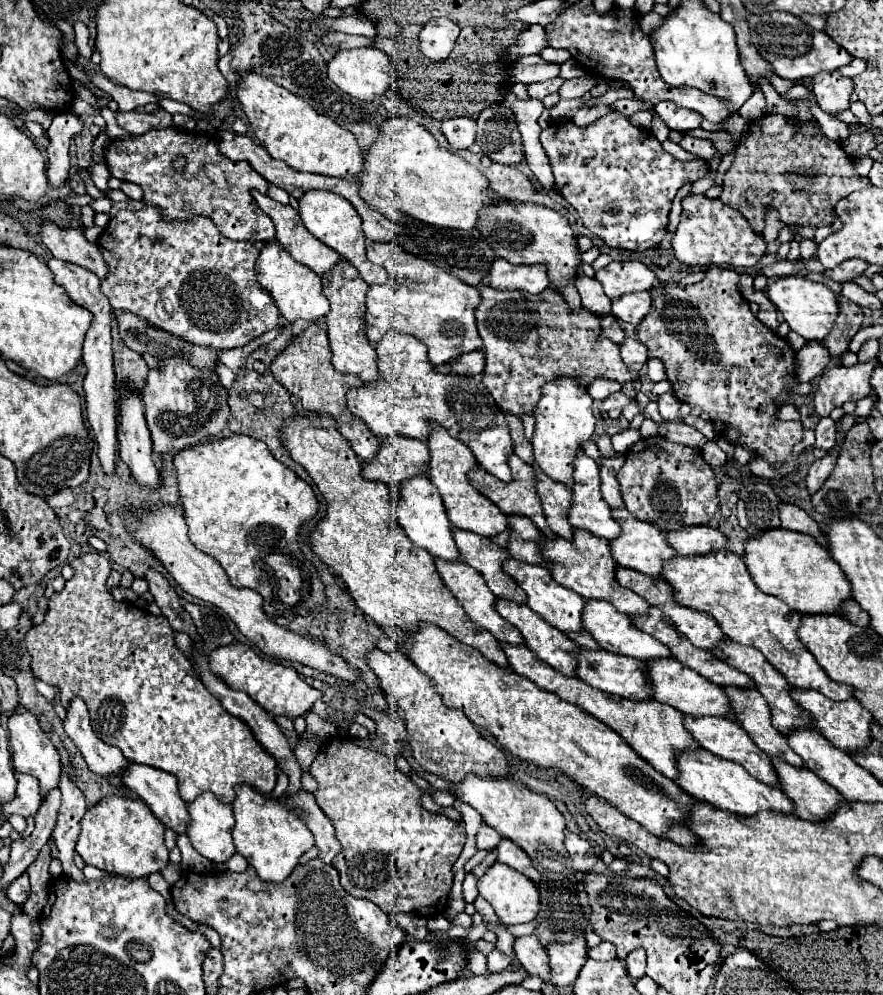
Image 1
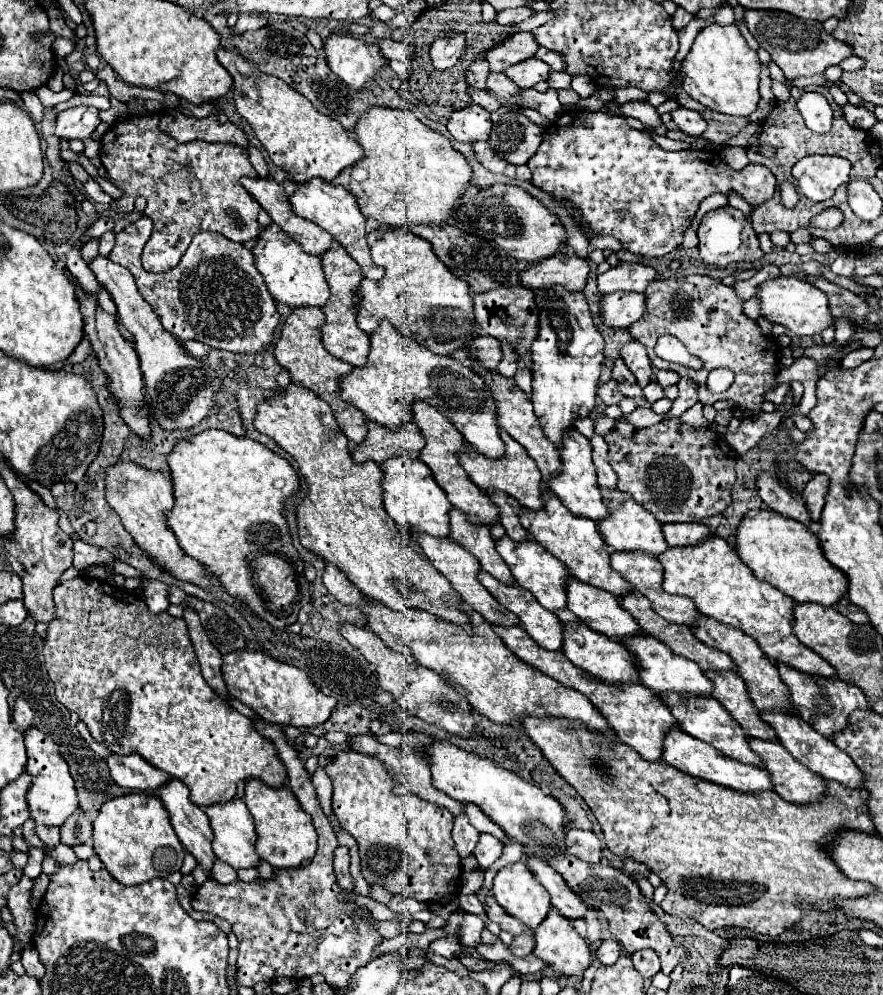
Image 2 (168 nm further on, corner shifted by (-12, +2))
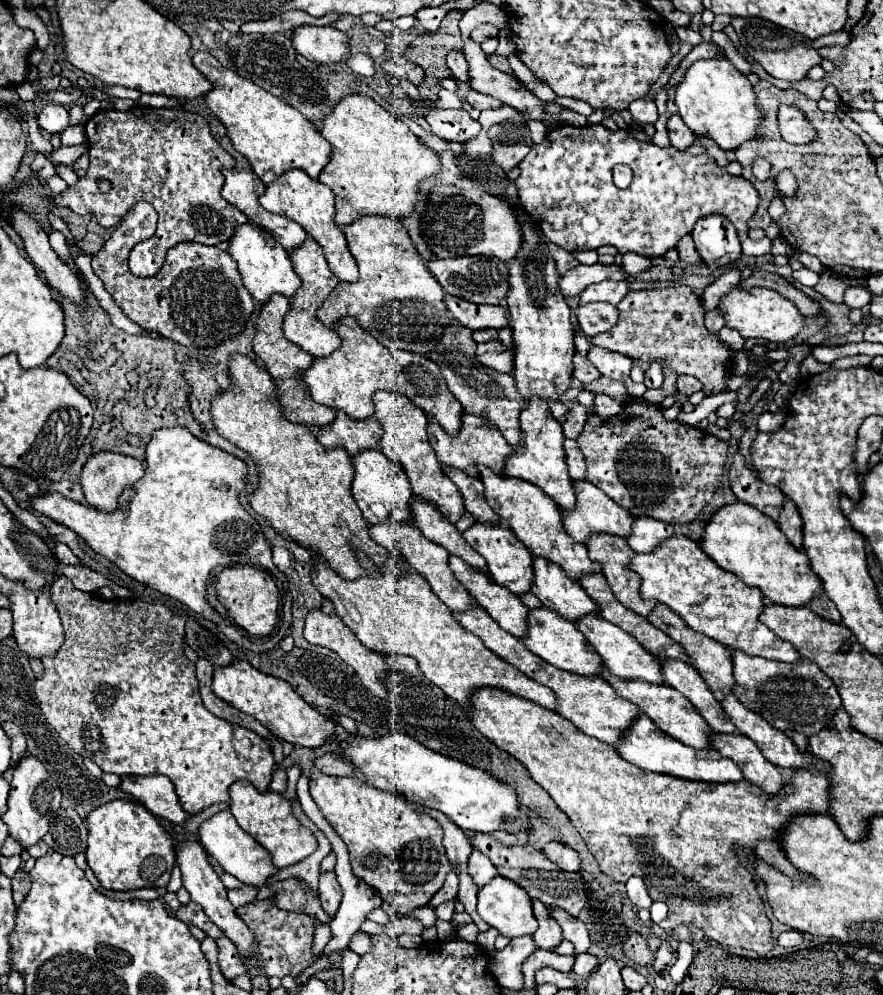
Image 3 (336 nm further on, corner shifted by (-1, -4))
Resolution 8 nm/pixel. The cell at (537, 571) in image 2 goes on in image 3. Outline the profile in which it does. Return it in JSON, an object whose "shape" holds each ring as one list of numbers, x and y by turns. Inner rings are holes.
{"shape":[[475,521,467,531,463,531,463,537,475,551,479,551,485,557,487,569,489,569,493,581,497,581,499,585,507,587,509,591,513,591,517,595,531,589,531,581,533,581,531,553,505,523,477,523]]}

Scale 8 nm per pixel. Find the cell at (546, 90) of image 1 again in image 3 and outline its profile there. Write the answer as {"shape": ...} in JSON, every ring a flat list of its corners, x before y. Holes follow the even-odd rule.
{"shape":[[469,91,467,97,465,97,465,101,467,101,473,109,479,109,479,111,501,107,501,103,499,103,497,99,491,99,491,97,487,97,487,95,479,95,479,93,475,93,475,91]]}

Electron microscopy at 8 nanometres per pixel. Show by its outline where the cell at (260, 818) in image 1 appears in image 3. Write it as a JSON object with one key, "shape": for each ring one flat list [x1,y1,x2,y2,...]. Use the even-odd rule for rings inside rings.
{"shape":[[235,781,229,787,229,795,231,795,229,811,235,817,237,825,249,835,253,835,255,841,259,841,271,853,275,867,283,869,283,867,295,865,317,849,315,835,297,821,297,817,293,815,291,803,281,793,275,793,275,791,261,793,255,787,251,787,251,783,247,781]]}

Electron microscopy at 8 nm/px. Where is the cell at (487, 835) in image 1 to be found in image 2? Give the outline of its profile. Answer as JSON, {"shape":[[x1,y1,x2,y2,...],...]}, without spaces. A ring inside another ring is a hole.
{"shape":[[480,833,480,841,474,849,474,855,478,859,478,865,482,869,488,869,502,855,502,843,490,833]]}

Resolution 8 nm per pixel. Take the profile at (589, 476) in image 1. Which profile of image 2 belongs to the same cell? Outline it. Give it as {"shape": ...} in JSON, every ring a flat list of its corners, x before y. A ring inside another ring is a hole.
{"shape":[[576,429,566,433,566,441,564,441,564,451,560,453,562,459,562,473,552,479,548,485,550,489,560,497,560,501,568,507,570,513,578,515,578,517,588,517,592,521,602,521,610,515,608,507,604,505,604,499,600,495,600,487,598,487,598,475,596,475,596,465,592,461,592,445,590,439,584,437,582,433,578,433]]}

